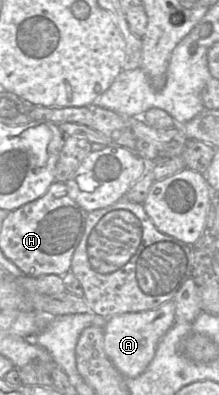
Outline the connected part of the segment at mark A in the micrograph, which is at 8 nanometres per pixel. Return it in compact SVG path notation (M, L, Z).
M168 301L152 310L111 316L104 326L105 353L126 378L135 378L150 364L159 342L174 323L175 303L173 301Z

